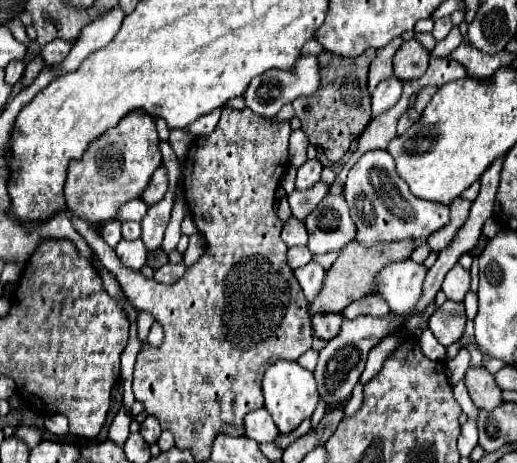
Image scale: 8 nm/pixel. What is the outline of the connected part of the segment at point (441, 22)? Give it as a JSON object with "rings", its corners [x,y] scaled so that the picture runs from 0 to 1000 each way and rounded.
{"rings":[[[865,35],[865,39],[849,39],[849,43],[841,43],[841,60],[838,60],[838,78],[841,78],[841,86],[857,86],[865,73],[868,73],[868,65],[876,60],[876,52],[872,52],[872,39]]]}

